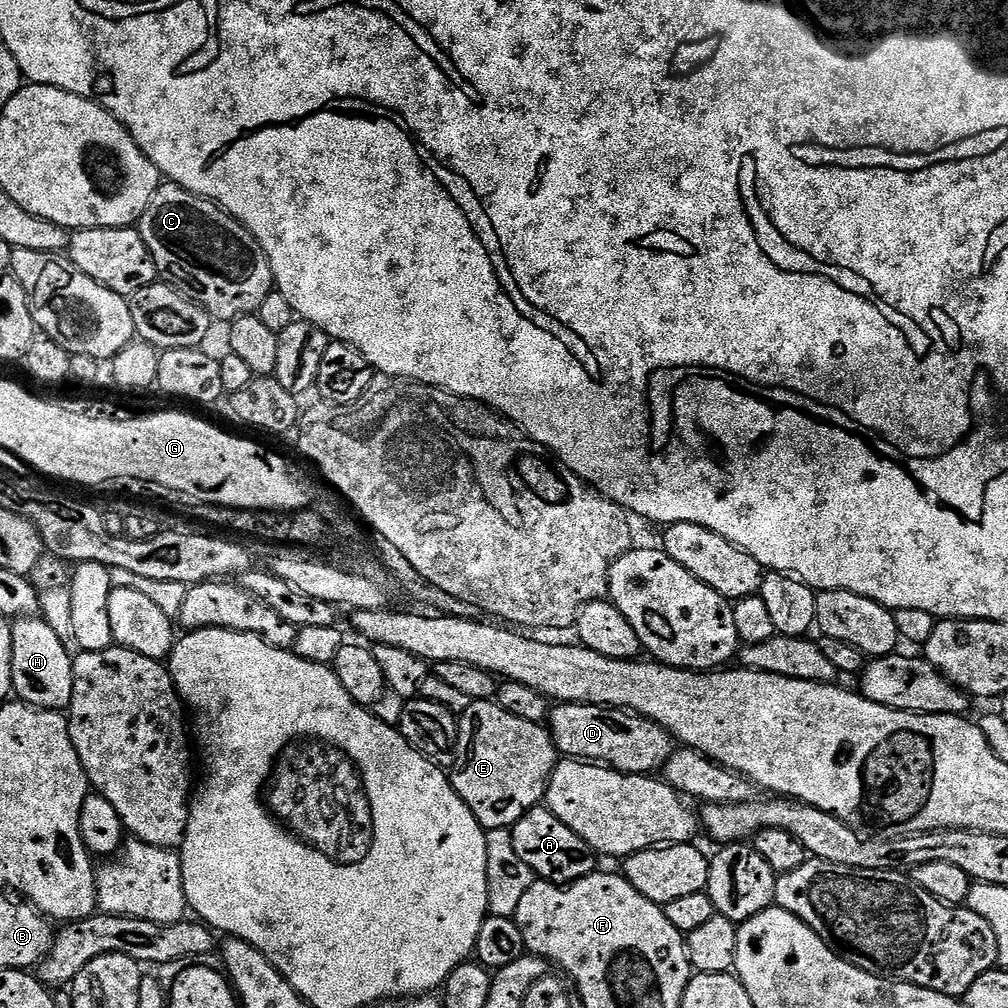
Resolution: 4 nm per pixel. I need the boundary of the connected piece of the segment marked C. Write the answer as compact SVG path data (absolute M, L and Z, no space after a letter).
M161 183L154 198L150 198L150 206L146 206L140 216L138 227L142 242L146 242L146 250L150 250L150 258L154 258L157 277L206 309L213 321L231 322L239 316L255 314L266 294L274 290L270 262L259 242L230 213L223 212L211 200L204 200L193 192L179 188L177 184Z

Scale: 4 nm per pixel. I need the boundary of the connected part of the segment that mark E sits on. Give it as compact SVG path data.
M495 699L473 700L469 708L459 713L456 729L456 761L450 769L452 789L460 795L462 802L474 814L474 818L484 829L511 828L532 808L545 799L548 779L558 763L556 744L552 733L544 724L525 722L510 714Z

